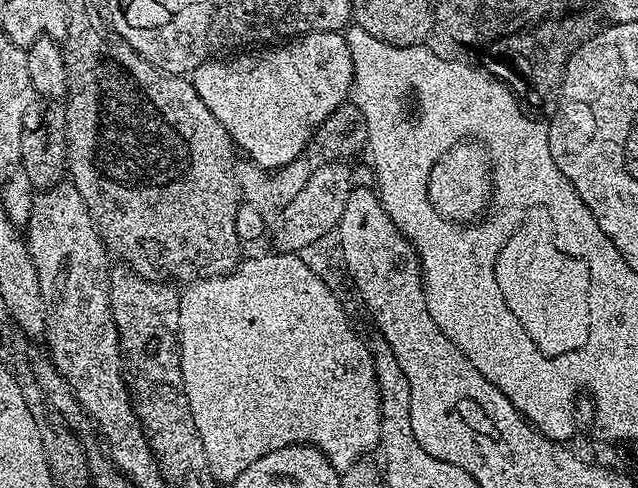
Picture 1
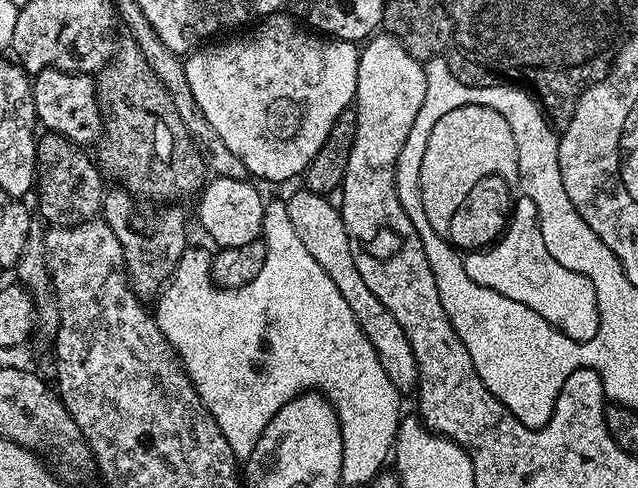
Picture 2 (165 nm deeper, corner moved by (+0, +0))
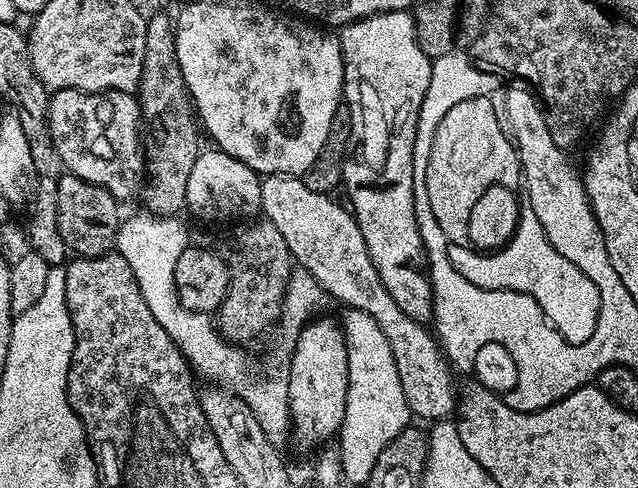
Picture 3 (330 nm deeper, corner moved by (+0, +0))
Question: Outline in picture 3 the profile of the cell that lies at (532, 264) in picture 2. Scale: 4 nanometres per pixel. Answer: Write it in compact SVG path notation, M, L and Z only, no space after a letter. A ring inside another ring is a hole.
M520 206L520 221L514 234L503 248L493 254L483 254L451 244L448 248L448 257L454 270L458 270L458 274L462 274L462 278L468 284L489 288L495 292L506 292L506 286L516 286L516 292L528 294L536 305L543 305L548 309L548 314L552 316L553 321L560 322L559 329L563 330L568 339L573 340L575 344L586 342L590 334L594 334L600 309L600 295L595 289L585 288L582 270L572 268L572 264L565 262L562 254L558 254L554 246L550 246L546 234L540 233L540 224L536 224L536 216L532 216L532 208ZM528 264L534 264L532 268L538 270L546 266L544 276L540 278L538 274L536 278L534 274L532 276L522 274L522 266L528 268Z

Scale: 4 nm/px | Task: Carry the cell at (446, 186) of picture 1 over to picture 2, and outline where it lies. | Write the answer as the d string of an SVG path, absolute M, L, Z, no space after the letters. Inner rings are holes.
M477 104L458 106L458 110L449 110L447 114L442 114L438 118L438 122L434 122L434 130L430 130L430 138L426 138L426 154L422 154L422 162L420 163L418 195L426 210L426 218L430 218L430 226L434 226L434 230L443 240L447 240L457 250L476 250L487 247L500 238L514 208L512 195L514 194L515 161L517 158L514 134L510 134L510 126L506 123L506 118L502 118L502 114L498 114L498 110L490 110L490 106L478 106Z

